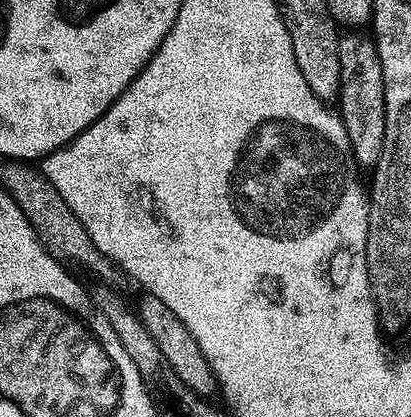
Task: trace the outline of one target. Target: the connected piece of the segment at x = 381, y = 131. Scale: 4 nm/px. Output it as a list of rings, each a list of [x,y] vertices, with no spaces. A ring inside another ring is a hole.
[[[345,34],[340,37],[339,65],[341,91],[339,95],[339,115],[347,130],[347,138],[351,142],[353,160],[358,169],[372,170],[376,168],[383,154],[383,138],[387,130],[385,121],[385,83],[383,70],[379,62],[377,46],[372,39],[365,40],[361,34]]]

